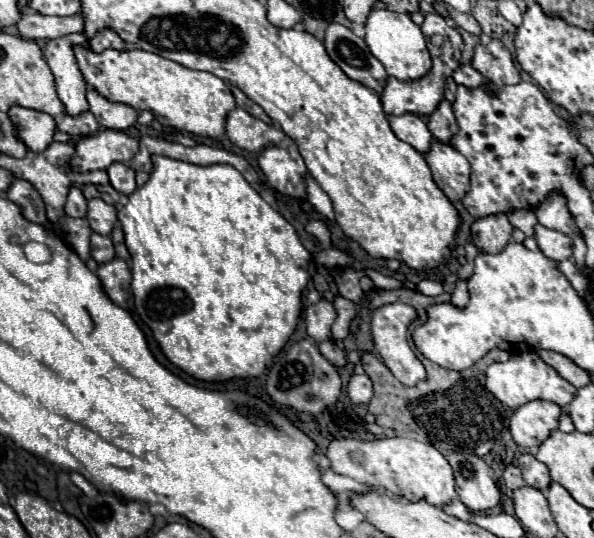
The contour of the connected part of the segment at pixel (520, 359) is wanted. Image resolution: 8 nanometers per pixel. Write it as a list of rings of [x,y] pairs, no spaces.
[[[534,350],[512,354],[510,360],[502,362],[502,364],[490,364],[488,372],[486,372],[486,388],[504,406],[508,406],[512,410],[516,410],[532,400],[548,400],[558,406],[568,406],[576,394],[576,388],[568,380],[564,380],[552,366],[542,362],[542,358]]]

